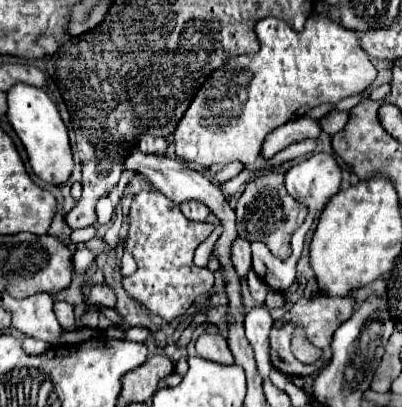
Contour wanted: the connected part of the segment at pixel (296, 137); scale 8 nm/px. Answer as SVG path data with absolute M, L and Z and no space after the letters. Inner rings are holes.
M300 117L300 119L294 119L278 129L274 129L266 139L264 139L264 145L262 145L262 151L260 155L264 159L270 159L274 157L278 151L282 151L284 147L292 145L292 143L298 143L298 141L304 141L308 137L316 139L320 135L320 125L318 121L310 119L310 117Z

